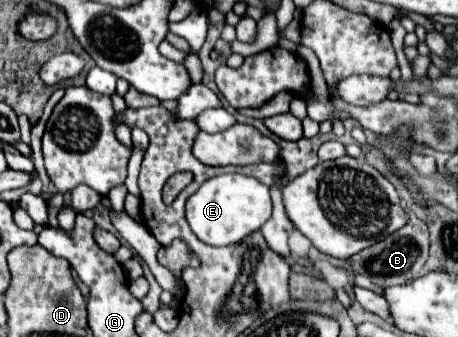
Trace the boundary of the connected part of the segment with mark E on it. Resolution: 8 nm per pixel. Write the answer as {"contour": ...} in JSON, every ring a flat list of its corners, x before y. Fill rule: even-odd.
{"contour":[[229,173,207,179,197,193,187,199,185,217,191,231,209,245,231,245,241,241,245,235,261,229,261,225,271,217,273,205,269,187,253,177]]}

